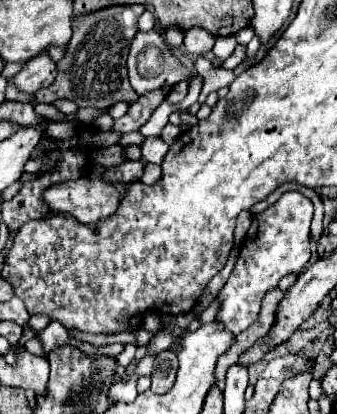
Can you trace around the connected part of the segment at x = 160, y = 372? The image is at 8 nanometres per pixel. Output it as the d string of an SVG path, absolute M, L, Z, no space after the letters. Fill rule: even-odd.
M163 351L155 359L155 373L151 373L151 391L153 393L167 393L177 375L177 355L173 351Z

